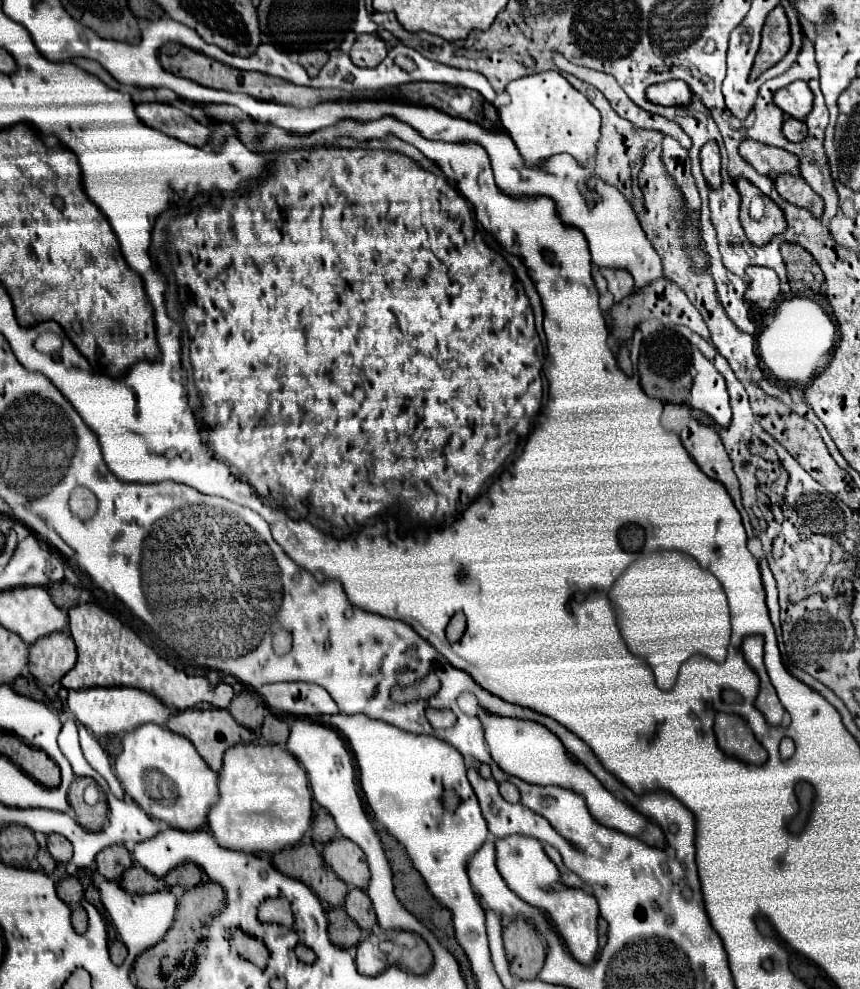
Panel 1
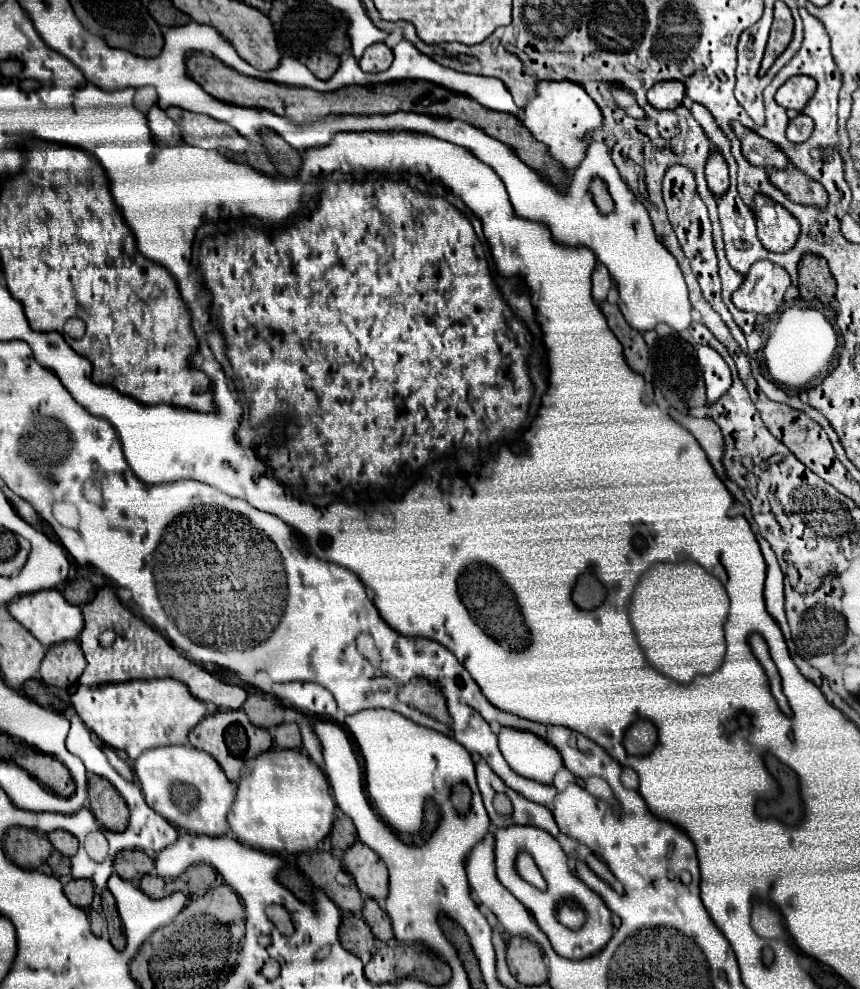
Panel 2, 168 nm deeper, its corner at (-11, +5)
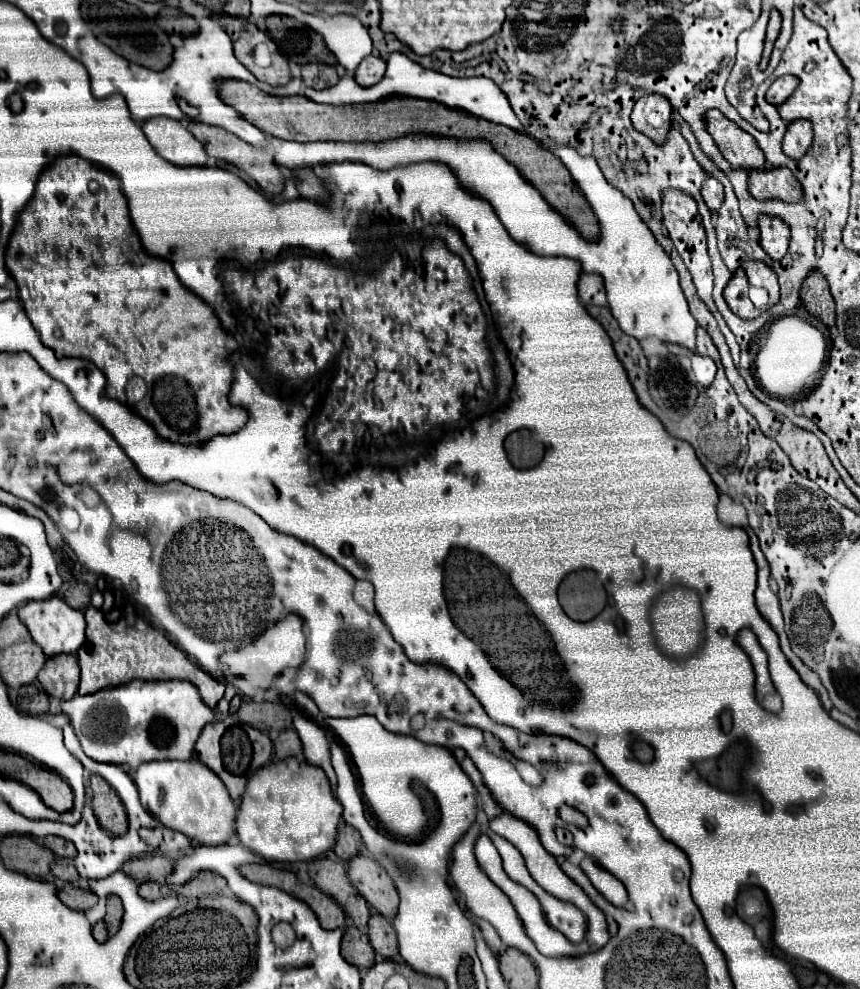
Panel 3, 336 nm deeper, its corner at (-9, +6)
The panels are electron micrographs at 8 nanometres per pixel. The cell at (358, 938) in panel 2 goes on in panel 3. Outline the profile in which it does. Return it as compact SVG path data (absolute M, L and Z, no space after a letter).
M346 927L342 937L342 955L348 963L356 967L370 967L376 963L376 953L366 937L358 927Z

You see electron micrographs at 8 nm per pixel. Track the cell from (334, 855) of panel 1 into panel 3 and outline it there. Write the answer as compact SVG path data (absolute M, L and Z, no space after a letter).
M356 855L348 865L348 877L368 905L386 919L392 919L398 911L398 893L388 873L366 855Z

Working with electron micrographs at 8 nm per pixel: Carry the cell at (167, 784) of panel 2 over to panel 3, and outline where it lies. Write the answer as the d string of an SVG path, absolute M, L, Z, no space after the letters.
M148 761L136 769L134 783L138 785L142 807L154 813L162 825L180 831L198 845L228 843L234 833L236 803L226 793L216 773L210 773L200 761Z

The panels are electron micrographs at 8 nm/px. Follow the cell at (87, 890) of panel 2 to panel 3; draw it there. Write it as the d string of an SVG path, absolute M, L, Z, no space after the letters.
M66 883L58 891L58 897L62 899L64 905L68 905L70 909L76 909L76 911L88 911L98 901L98 895L94 895L90 889L82 889L72 883Z

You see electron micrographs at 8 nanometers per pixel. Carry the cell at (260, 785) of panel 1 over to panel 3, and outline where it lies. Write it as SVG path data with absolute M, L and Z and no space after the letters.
M288 757L250 773L236 815L236 835L246 849L264 857L268 863L308 861L324 855L334 845L340 815L342 805L334 797L324 771Z

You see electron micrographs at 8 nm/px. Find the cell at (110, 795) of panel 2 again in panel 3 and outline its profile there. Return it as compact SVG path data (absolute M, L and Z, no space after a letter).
M100 775L90 777L90 787L94 791L92 809L100 827L112 835L124 835L128 831L128 815L118 793Z

